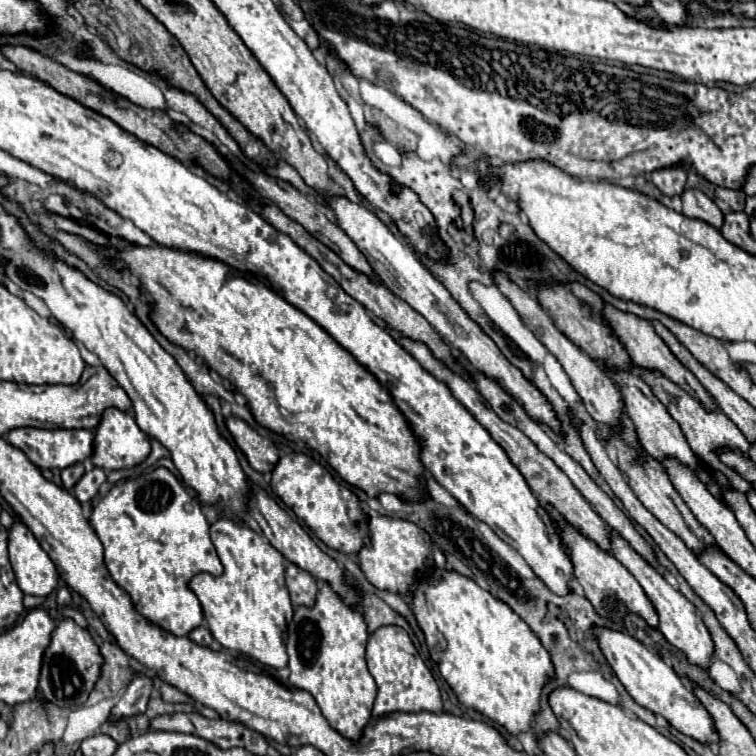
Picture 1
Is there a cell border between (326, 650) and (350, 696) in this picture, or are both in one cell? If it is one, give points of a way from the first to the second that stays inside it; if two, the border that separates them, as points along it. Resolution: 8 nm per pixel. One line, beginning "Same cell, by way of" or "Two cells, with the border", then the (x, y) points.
Same cell, by way of (328, 679)

